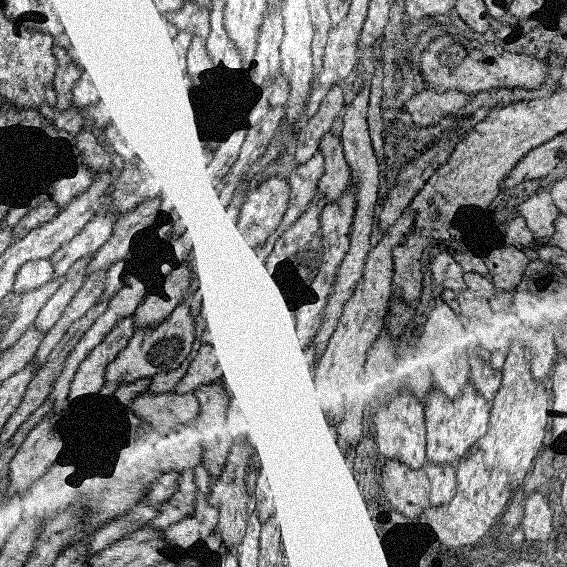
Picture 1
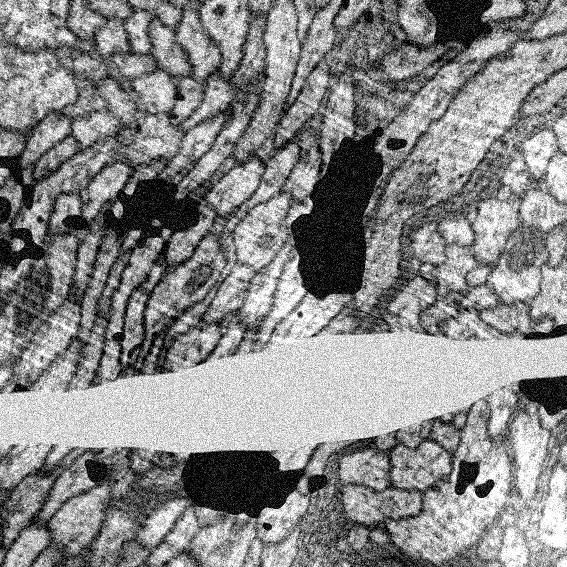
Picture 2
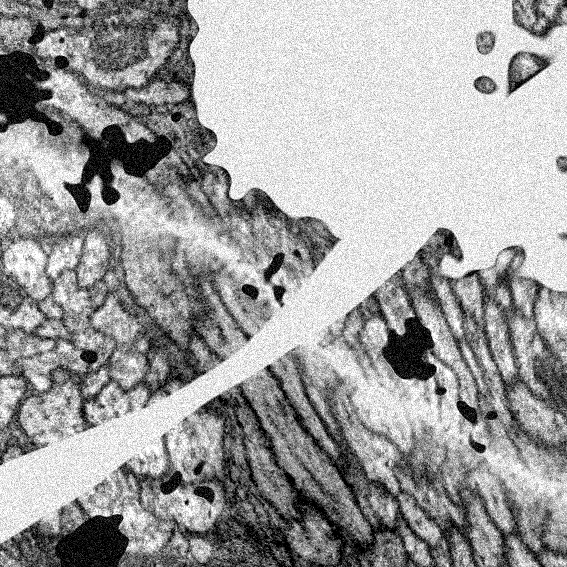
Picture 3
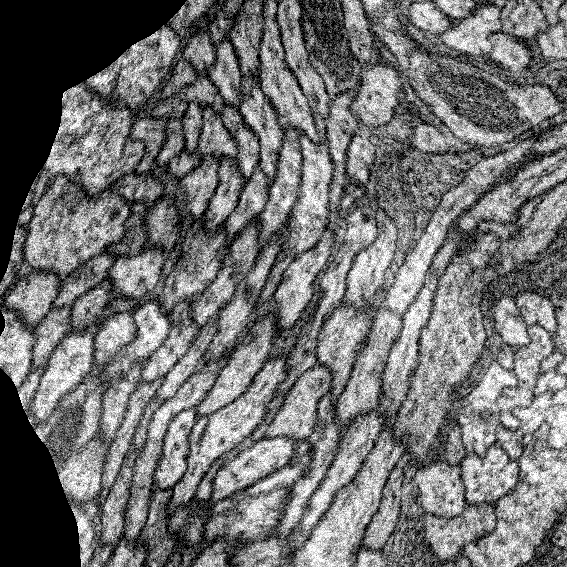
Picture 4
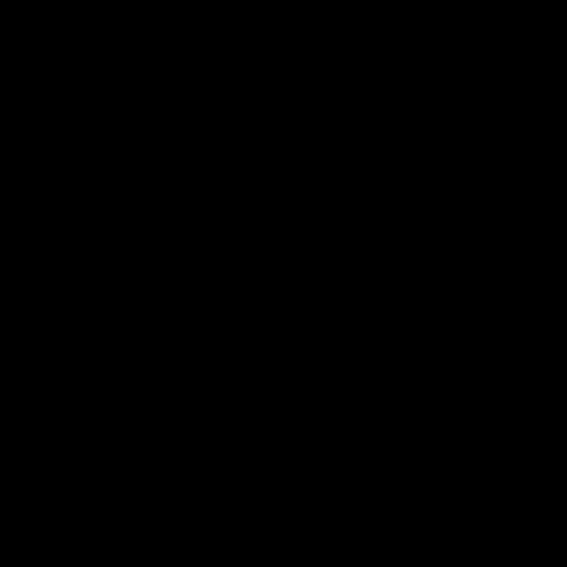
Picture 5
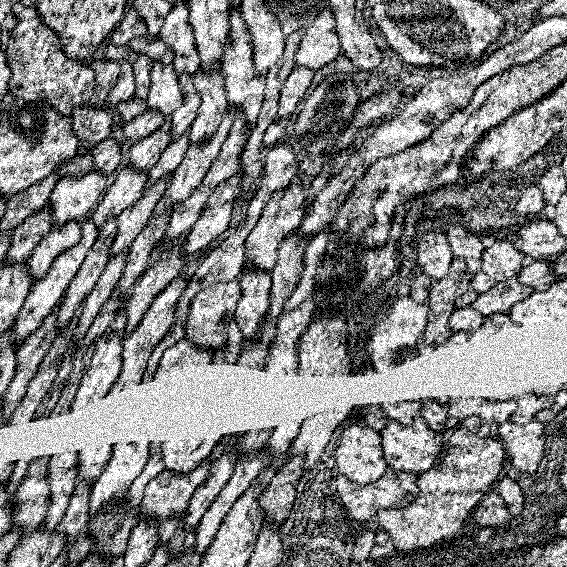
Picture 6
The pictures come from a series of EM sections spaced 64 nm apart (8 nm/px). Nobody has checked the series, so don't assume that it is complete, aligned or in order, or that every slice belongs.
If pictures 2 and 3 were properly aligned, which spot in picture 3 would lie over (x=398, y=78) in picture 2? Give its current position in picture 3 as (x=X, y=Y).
(x=157, y=108)

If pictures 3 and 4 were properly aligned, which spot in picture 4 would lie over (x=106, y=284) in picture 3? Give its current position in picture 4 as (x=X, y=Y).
(x=499, y=352)

